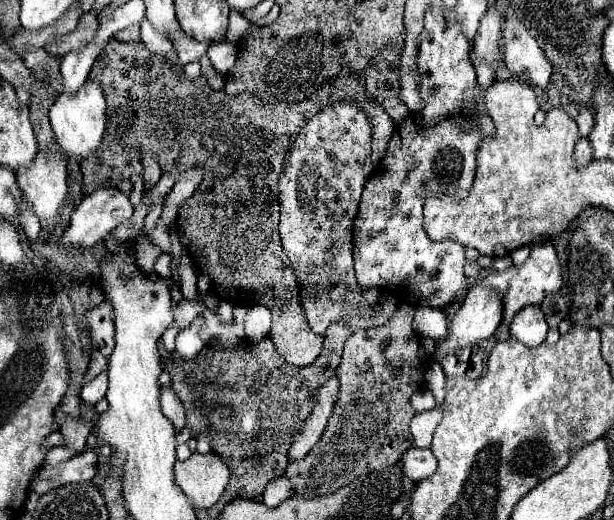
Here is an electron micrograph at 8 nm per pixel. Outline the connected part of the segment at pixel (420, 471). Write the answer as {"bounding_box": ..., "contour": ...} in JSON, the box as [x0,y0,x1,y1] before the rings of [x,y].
{"bounding_box":[402,448,436,482],"contour":[[[408,448],[402,456],[402,472],[414,480],[420,482],[420,478],[426,478],[434,474],[436,470],[436,458],[428,448]]]}

